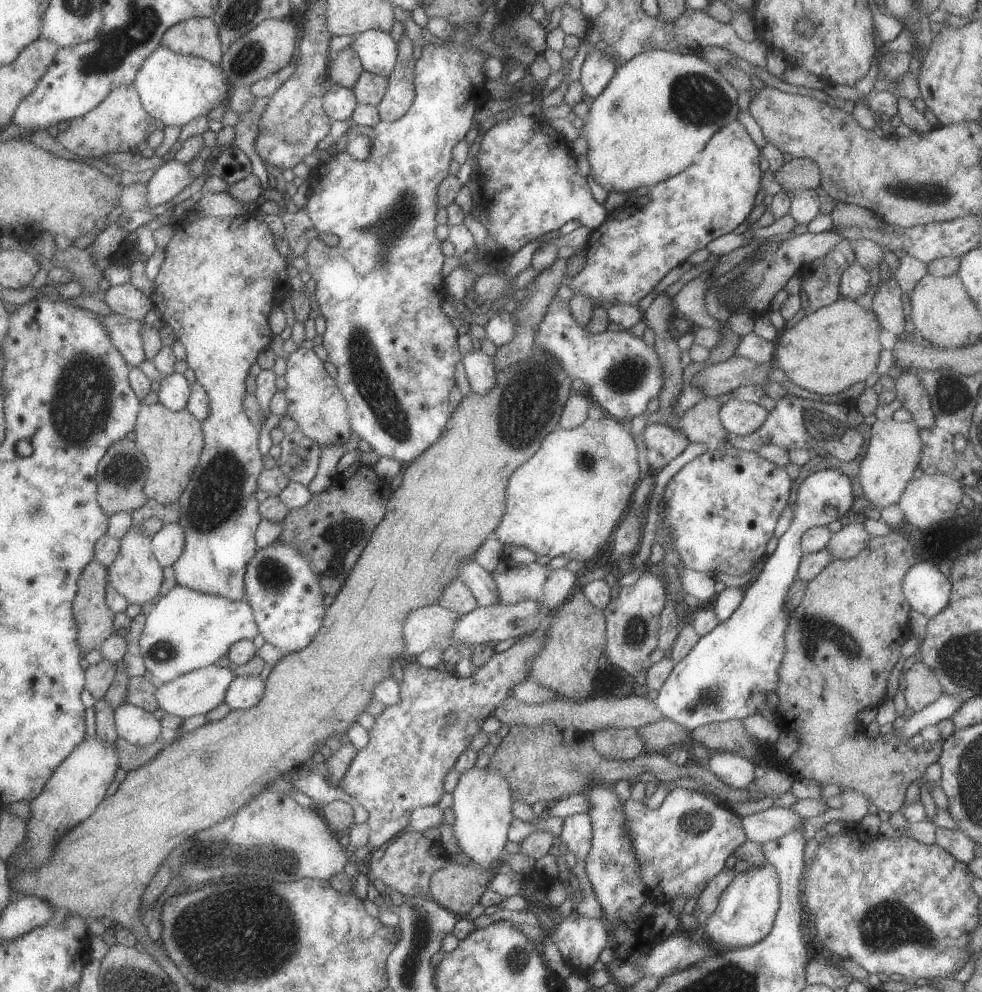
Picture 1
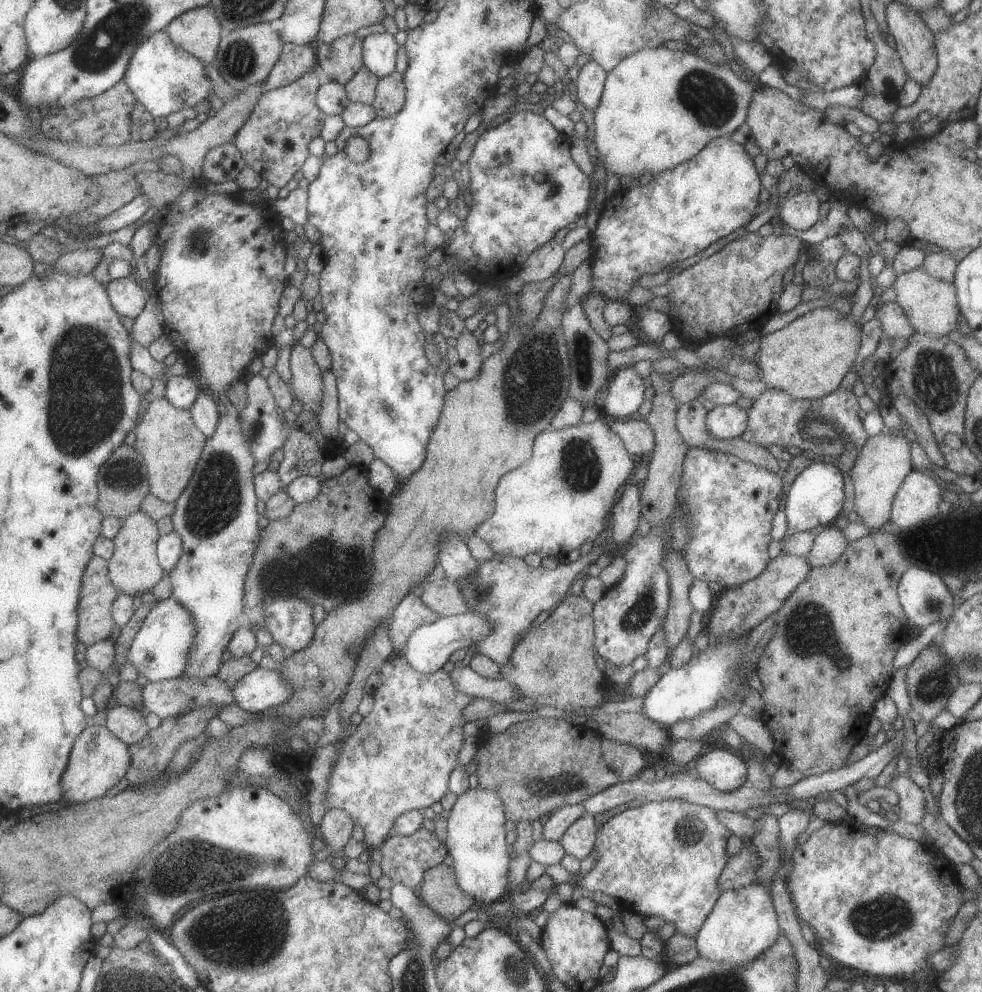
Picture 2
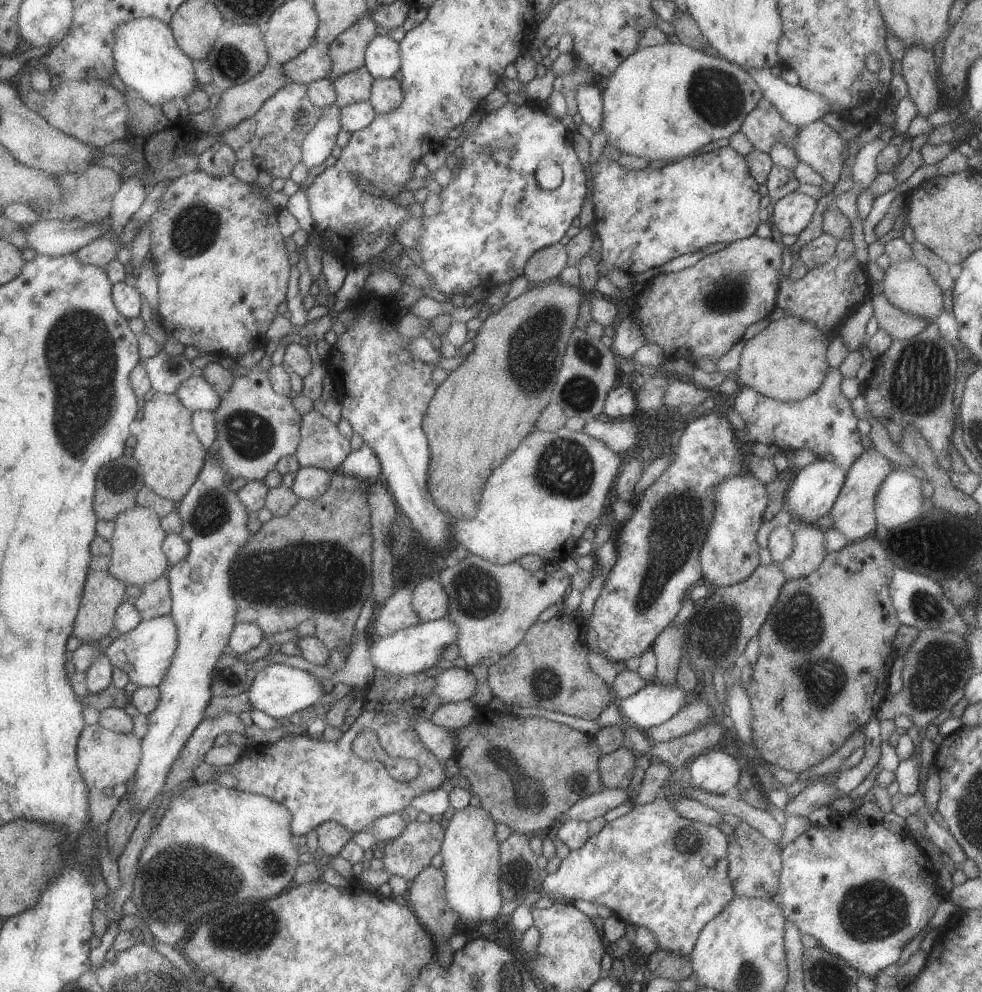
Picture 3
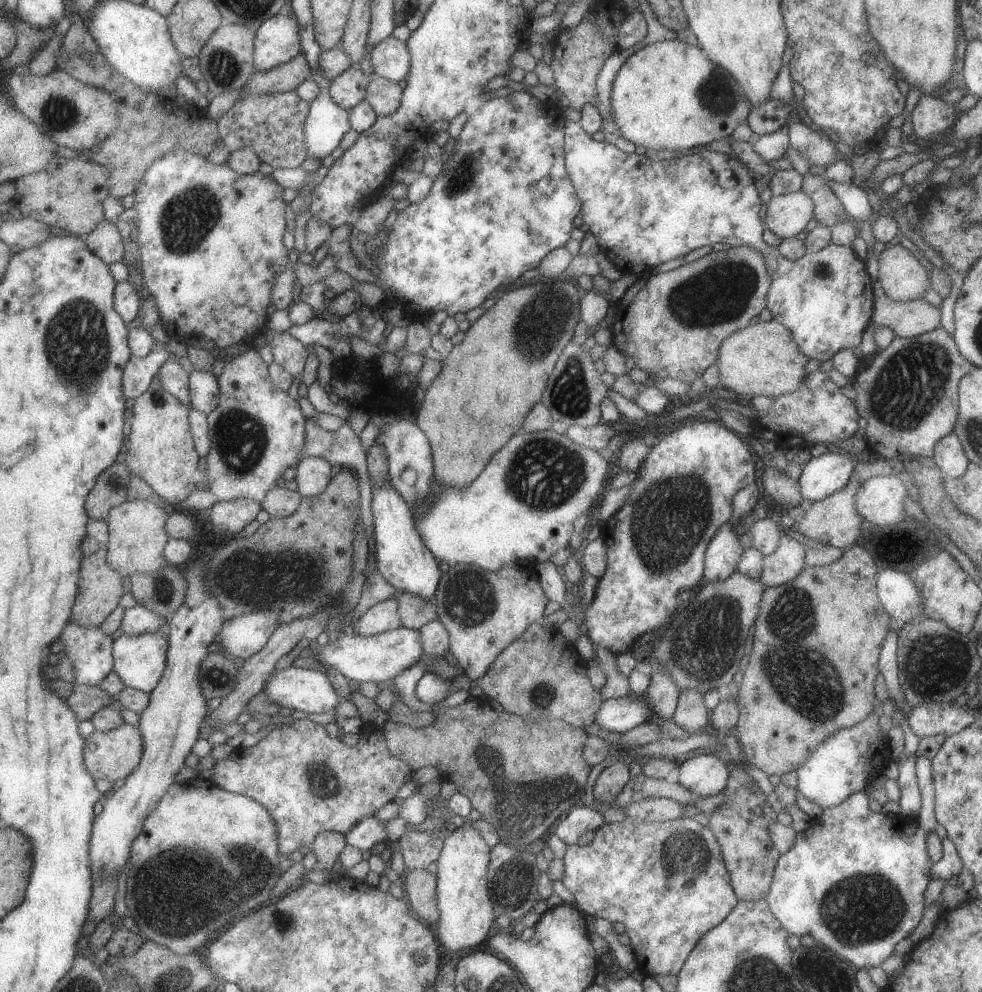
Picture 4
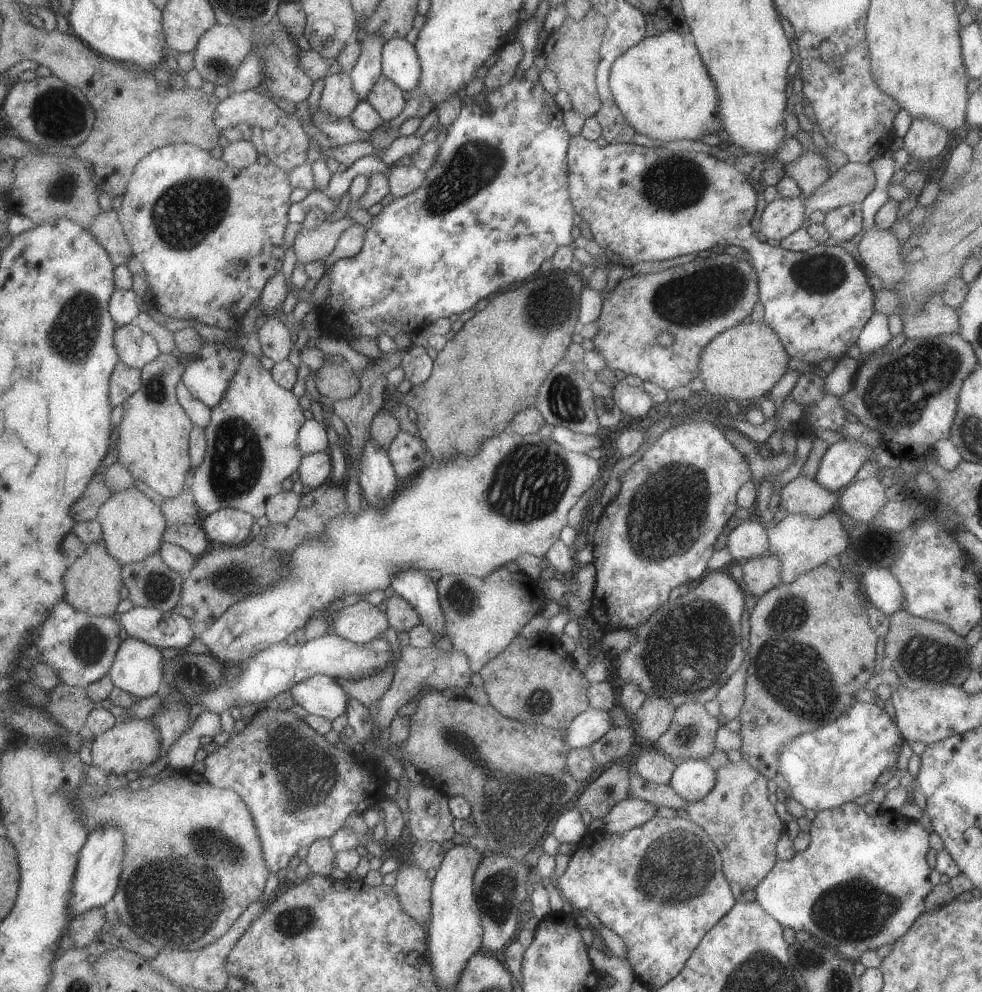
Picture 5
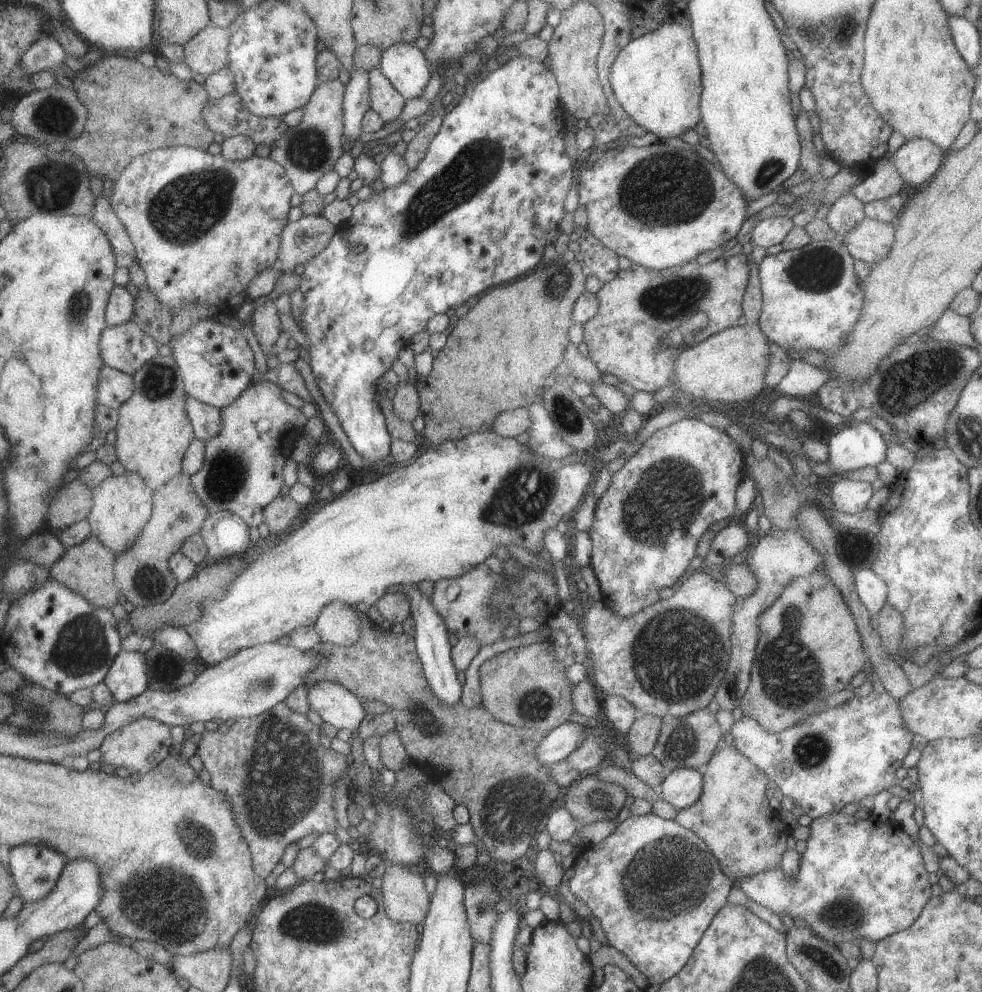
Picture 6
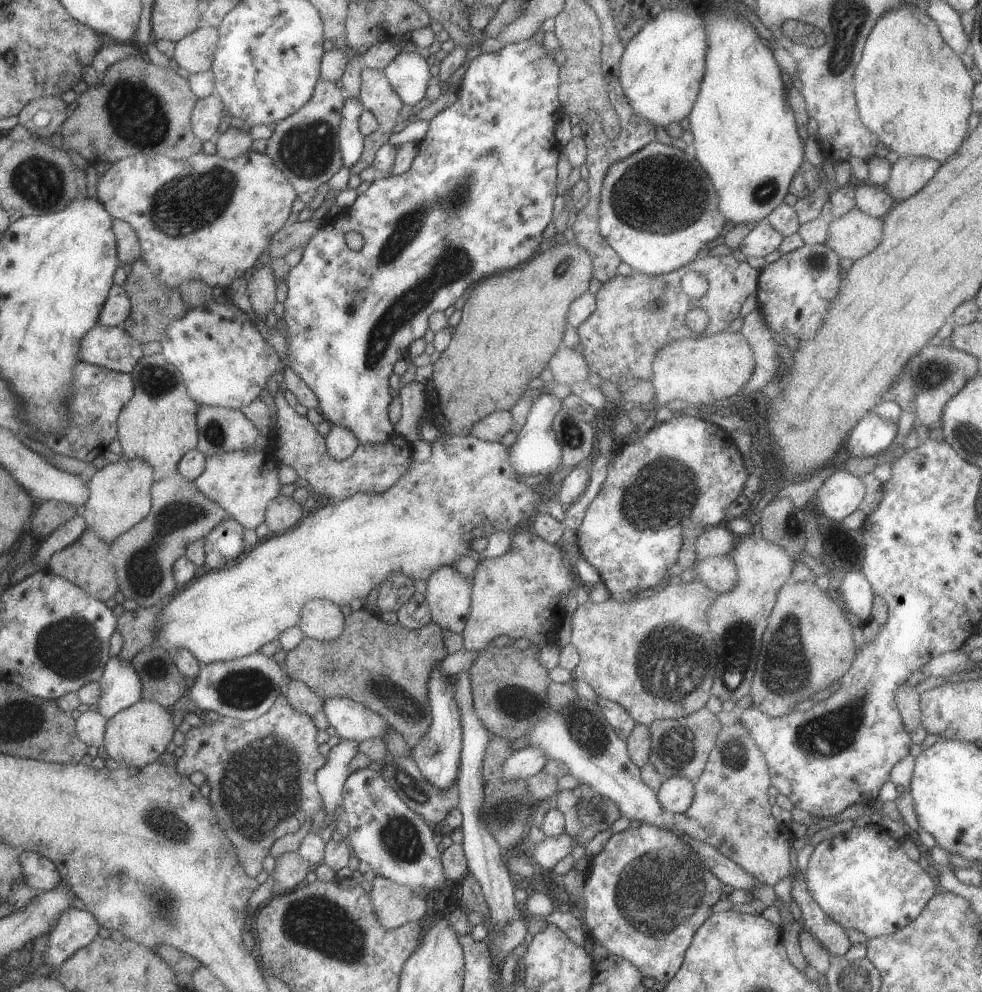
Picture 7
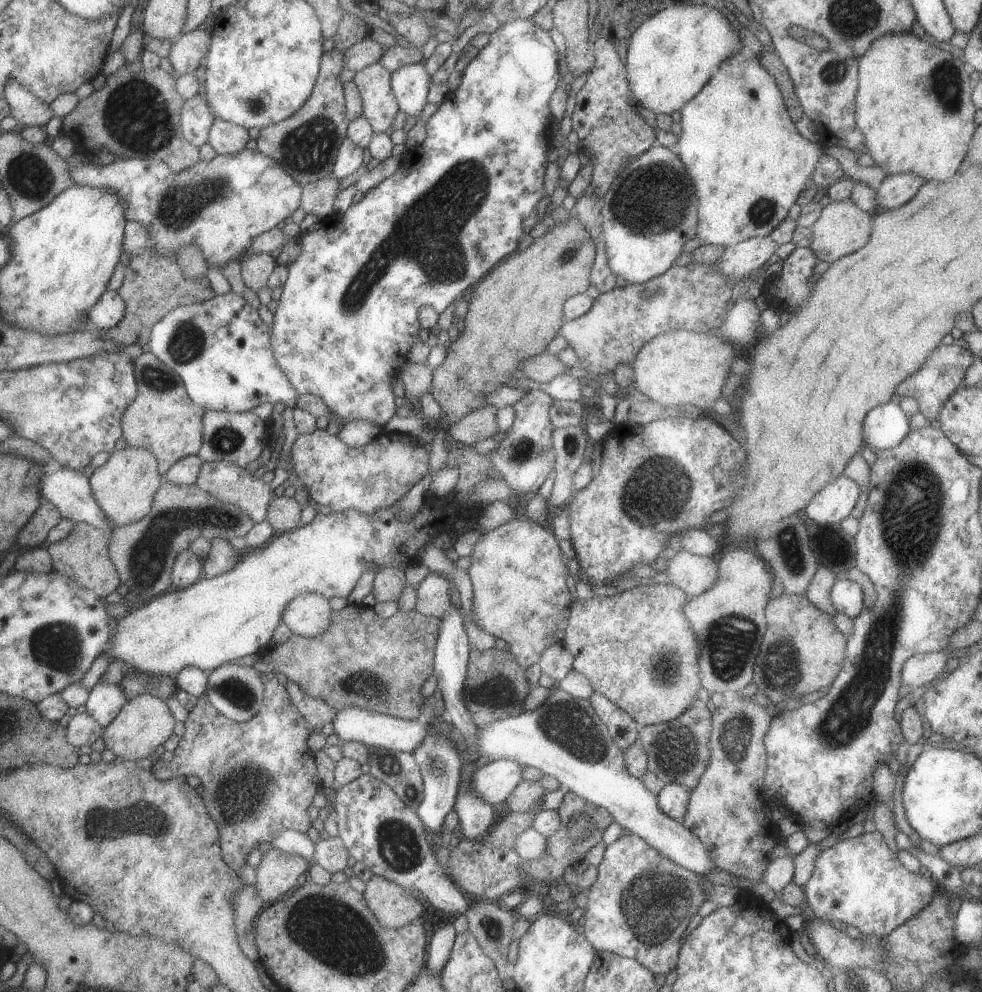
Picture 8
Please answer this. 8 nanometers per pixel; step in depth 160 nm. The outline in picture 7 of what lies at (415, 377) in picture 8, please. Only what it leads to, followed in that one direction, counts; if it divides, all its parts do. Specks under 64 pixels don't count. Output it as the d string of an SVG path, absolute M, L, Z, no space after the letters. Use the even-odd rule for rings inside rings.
M411 381L398 390L401 412L400 419L393 425L393 432L401 435L406 441L421 439L420 424L425 416L424 385Z

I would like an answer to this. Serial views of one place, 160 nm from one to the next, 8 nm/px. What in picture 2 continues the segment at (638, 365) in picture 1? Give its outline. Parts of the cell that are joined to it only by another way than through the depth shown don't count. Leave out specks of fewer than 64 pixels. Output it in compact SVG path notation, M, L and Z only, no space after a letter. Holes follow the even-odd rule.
M626 365L625 369L612 372L607 381L607 394L600 408L601 413L624 420L635 417L637 408L644 400L643 379L635 372L634 365Z

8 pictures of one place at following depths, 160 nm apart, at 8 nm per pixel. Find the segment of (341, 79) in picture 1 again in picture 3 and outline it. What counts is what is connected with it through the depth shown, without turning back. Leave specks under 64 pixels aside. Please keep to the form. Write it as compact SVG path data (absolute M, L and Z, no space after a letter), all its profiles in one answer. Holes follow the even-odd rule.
M369 14L363 15L328 44L326 53L331 61L329 79L364 66L364 50L376 35L375 27Z

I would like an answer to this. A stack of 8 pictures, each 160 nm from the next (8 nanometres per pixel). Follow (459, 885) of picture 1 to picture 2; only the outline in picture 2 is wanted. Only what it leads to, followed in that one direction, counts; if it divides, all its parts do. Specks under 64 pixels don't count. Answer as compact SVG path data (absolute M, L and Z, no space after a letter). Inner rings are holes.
M442 864L424 872L417 895L435 914L448 921L454 921L461 913L477 905L475 899L459 888L453 868Z

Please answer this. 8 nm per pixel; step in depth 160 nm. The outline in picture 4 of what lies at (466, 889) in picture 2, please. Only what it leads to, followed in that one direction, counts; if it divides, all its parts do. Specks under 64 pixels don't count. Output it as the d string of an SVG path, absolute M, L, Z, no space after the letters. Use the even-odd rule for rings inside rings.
M467 818L451 827L449 835L442 840L442 849L436 860L436 905L439 918L432 930L446 958L456 958L457 952L475 949L483 940L487 940L495 917L487 886L490 846L487 846L472 822Z

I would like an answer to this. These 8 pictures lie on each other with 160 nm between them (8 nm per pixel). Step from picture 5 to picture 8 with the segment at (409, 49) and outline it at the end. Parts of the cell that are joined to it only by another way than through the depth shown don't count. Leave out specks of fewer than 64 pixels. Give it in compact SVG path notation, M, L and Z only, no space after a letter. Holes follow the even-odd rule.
M423 63L407 64L390 74L390 88L398 109L407 116L419 119L431 84Z

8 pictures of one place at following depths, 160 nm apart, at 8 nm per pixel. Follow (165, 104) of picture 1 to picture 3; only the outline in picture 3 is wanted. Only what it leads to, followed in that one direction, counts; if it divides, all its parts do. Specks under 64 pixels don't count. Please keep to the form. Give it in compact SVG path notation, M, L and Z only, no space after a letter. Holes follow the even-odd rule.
M153 17L135 19L114 30L112 59L116 83L136 90L147 104L161 106L173 98L185 98L195 88L201 89L195 83L193 60L176 46L169 25Z

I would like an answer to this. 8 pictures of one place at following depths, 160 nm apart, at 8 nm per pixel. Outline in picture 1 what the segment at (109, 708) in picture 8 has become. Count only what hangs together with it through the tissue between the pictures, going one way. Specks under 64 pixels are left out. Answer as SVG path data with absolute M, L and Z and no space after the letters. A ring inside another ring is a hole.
M175 584L165 596L159 596L145 615L137 648L144 668L157 683L213 665L225 656L231 644L252 640L258 635L253 614L245 599L231 602L221 596L209 596Z

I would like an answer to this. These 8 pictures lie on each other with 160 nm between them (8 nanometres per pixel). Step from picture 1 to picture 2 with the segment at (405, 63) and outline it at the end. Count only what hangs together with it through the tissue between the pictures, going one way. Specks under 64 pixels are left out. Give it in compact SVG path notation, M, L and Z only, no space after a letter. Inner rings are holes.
M391 72L386 77L378 79L375 96L371 106L377 117L391 117L400 111L404 105L404 82L402 74Z

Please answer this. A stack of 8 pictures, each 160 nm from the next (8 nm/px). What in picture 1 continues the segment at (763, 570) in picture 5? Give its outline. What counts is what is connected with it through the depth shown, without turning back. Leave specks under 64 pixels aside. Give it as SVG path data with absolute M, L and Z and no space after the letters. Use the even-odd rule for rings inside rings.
M849 524L831 534L826 549L832 559L849 559L857 556L865 542L872 538L863 530L863 524Z

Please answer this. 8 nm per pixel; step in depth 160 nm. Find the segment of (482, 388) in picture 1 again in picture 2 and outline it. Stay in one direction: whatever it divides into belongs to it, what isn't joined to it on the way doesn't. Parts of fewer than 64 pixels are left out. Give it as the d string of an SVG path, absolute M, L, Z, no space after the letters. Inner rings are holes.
M467 330L456 338L454 346L458 354L458 361L448 371L459 381L470 381L479 376L479 371L484 361L481 358L481 349L477 340Z

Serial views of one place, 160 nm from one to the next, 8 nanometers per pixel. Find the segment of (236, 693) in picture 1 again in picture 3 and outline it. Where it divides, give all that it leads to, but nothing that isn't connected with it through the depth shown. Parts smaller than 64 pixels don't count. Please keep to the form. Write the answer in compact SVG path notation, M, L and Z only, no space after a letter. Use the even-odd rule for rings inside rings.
M270 663L256 672L245 694L250 702L251 710L261 710L267 716L277 719L289 717L293 712L299 712L307 706L317 704L324 692L317 678L311 673L282 664Z

